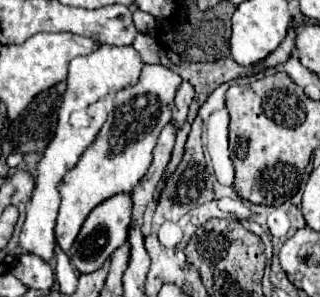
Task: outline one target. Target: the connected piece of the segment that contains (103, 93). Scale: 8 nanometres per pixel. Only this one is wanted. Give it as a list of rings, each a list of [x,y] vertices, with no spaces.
[[[100,44],[94,52],[86,56],[78,56],[70,62],[68,68],[68,88],[62,98],[62,106],[58,112],[58,126],[56,136],[44,150],[42,160],[38,162],[38,174],[36,174],[36,188],[32,192],[32,200],[26,210],[26,222],[20,232],[20,246],[42,258],[44,262],[50,262],[54,256],[54,220],[58,216],[58,184],[62,176],[78,162],[78,156],[92,144],[96,134],[100,132],[102,124],[106,122],[108,112],[114,108],[114,96],[118,90],[126,88],[128,84],[134,86],[138,82],[140,70],[144,62],[140,60],[140,54],[134,50],[134,46],[110,46]]]

